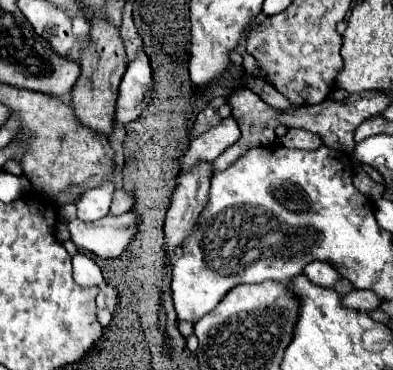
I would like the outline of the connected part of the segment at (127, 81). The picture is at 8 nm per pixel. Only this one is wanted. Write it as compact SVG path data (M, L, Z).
M138 50L134 62L128 64L128 70L120 82L120 96L116 102L116 122L128 124L140 118L144 106L148 104L148 94L152 94L152 68L144 50Z

